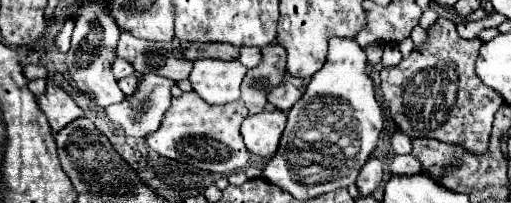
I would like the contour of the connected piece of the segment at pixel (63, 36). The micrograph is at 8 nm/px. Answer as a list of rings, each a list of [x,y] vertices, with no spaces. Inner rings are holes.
[[[68,20],[68,22],[64,22],[62,30],[58,32],[58,36],[56,36],[56,46],[60,48],[60,52],[68,52],[68,48],[70,48],[72,28],[74,28],[74,22],[72,22],[72,20]]]

